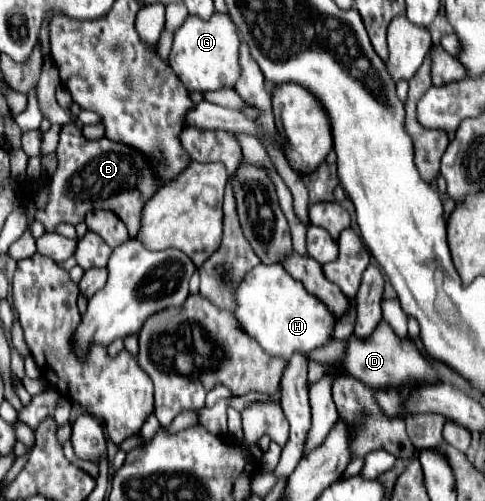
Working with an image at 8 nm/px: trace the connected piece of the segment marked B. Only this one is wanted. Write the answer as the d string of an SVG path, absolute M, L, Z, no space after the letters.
M75 124L61 128L55 154L57 168L47 182L49 202L45 210L35 212L35 220L43 224L45 232L55 232L61 222L77 226L91 210L111 210L125 222L129 236L137 236L141 226L141 208L159 190L159 182L153 176L149 162L125 144L117 144L107 138L85 140Z

